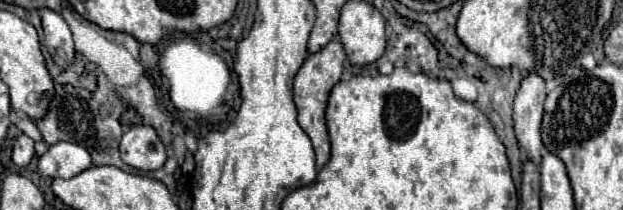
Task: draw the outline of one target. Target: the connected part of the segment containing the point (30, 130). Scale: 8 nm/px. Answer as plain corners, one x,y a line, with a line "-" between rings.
22,115
22,118
19,118
18,122
16,123
16,126
35,142
43,140
38,128
28,117

